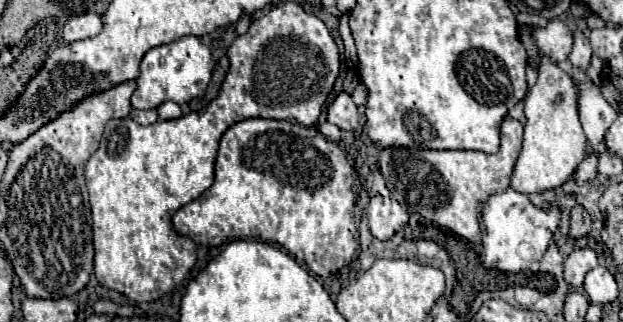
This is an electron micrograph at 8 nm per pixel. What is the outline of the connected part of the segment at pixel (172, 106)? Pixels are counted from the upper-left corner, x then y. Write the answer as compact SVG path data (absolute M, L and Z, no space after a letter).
M164 102L156 110L158 110L158 116L162 120L172 120L172 118L180 118L182 116L182 110L180 110L180 106L176 102Z

